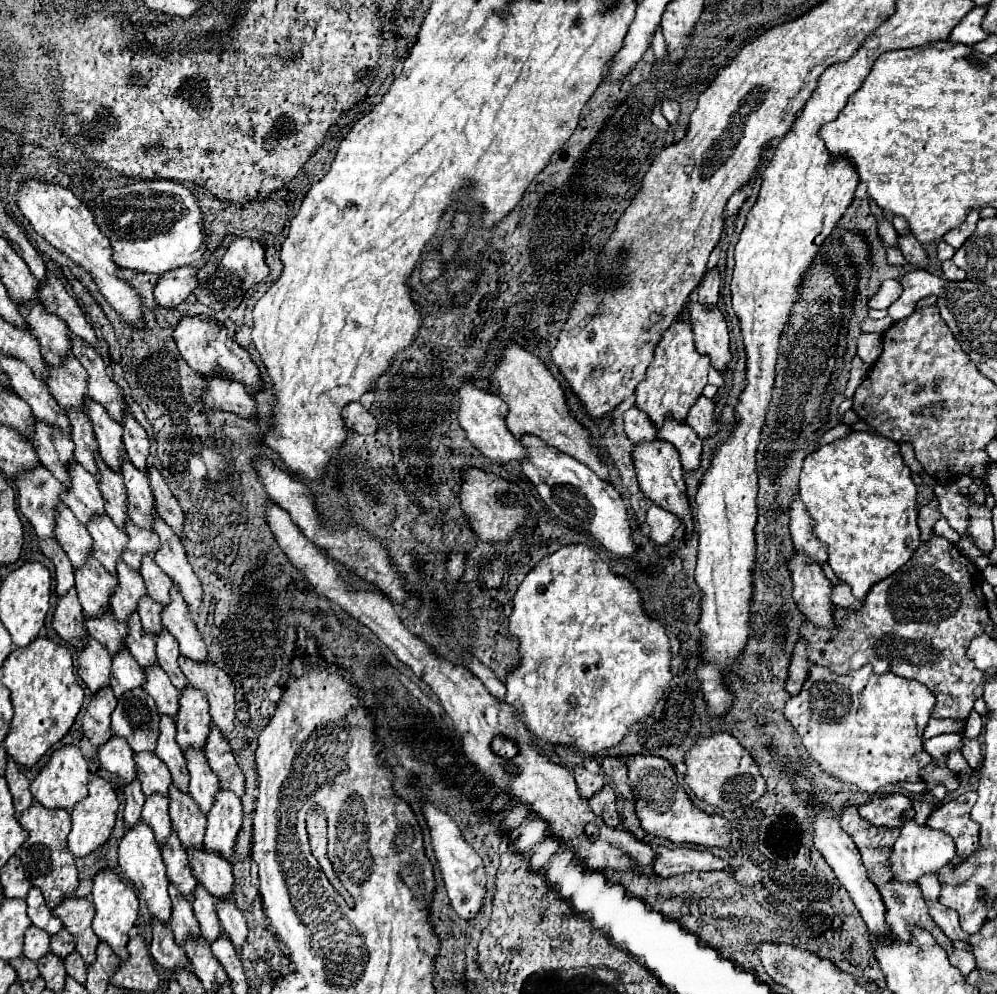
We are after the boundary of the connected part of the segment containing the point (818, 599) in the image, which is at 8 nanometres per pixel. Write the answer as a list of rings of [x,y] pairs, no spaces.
[[[801,554],[791,560],[789,568],[793,578],[793,598],[801,614],[819,628],[837,630],[833,614],[835,604],[831,600],[833,584],[827,580],[823,568]]]

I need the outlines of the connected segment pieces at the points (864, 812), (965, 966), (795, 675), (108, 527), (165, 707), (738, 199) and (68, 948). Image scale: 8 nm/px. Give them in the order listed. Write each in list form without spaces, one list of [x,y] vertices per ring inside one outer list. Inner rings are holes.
[[[891,794],[891,796],[875,798],[867,804],[861,804],[859,814],[875,826],[883,826],[883,828],[891,830],[891,828],[901,828],[901,826],[905,826],[905,822],[913,820],[913,818],[905,816],[905,812],[911,808],[913,808],[913,804],[907,796]]]
[[[955,950],[955,954],[949,956],[949,962],[951,962],[953,966],[957,966],[963,976],[971,974],[971,972],[977,968],[975,956],[973,956],[971,952],[967,952],[967,950]]]
[[[799,638],[799,642],[793,650],[791,666],[789,666],[789,682],[785,686],[793,696],[803,688],[803,682],[807,680],[811,666],[813,666],[813,662],[809,658],[809,642],[805,638]]]
[[[107,516],[97,518],[97,522],[93,522],[93,526],[89,526],[87,530],[93,538],[93,556],[105,566],[105,570],[117,574],[115,566],[121,560],[123,550],[129,542],[127,534],[123,530],[117,530],[117,526],[113,526]]]
[[[159,666],[145,670],[145,674],[147,674],[147,682],[145,682],[143,688],[155,700],[159,714],[165,714],[171,720],[175,720],[177,712],[179,712],[179,692],[177,692],[177,688],[169,682],[169,676]]]
[[[739,190],[737,194],[733,194],[733,196],[729,198],[729,202],[727,202],[727,208],[725,208],[727,216],[737,216],[739,210],[741,210],[741,206],[745,204],[745,200],[747,200],[747,194],[745,194],[745,192]]]
[[[61,928],[61,932],[57,932],[55,936],[51,936],[51,952],[59,958],[65,958],[67,954],[71,954],[75,950],[75,942],[73,936],[69,934],[69,930]]]

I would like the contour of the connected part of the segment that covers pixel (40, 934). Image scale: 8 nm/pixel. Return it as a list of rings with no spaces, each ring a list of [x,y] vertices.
[[[29,926],[25,932],[25,946],[23,946],[23,956],[29,960],[39,960],[49,952],[49,934],[37,926]]]

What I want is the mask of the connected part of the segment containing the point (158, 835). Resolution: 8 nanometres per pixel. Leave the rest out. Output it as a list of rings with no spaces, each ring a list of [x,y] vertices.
[[[161,796],[147,798],[145,806],[143,806],[143,822],[153,830],[157,844],[163,846],[165,840],[173,832],[171,822],[169,822],[169,802],[167,802],[167,798],[161,798]]]

